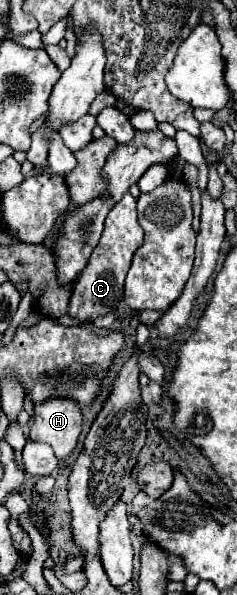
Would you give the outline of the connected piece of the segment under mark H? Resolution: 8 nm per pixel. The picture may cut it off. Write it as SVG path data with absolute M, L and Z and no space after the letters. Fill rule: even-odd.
M53 398L45 400L43 404L35 404L31 440L49 444L59 460L67 458L77 448L81 428L83 414L73 400Z

